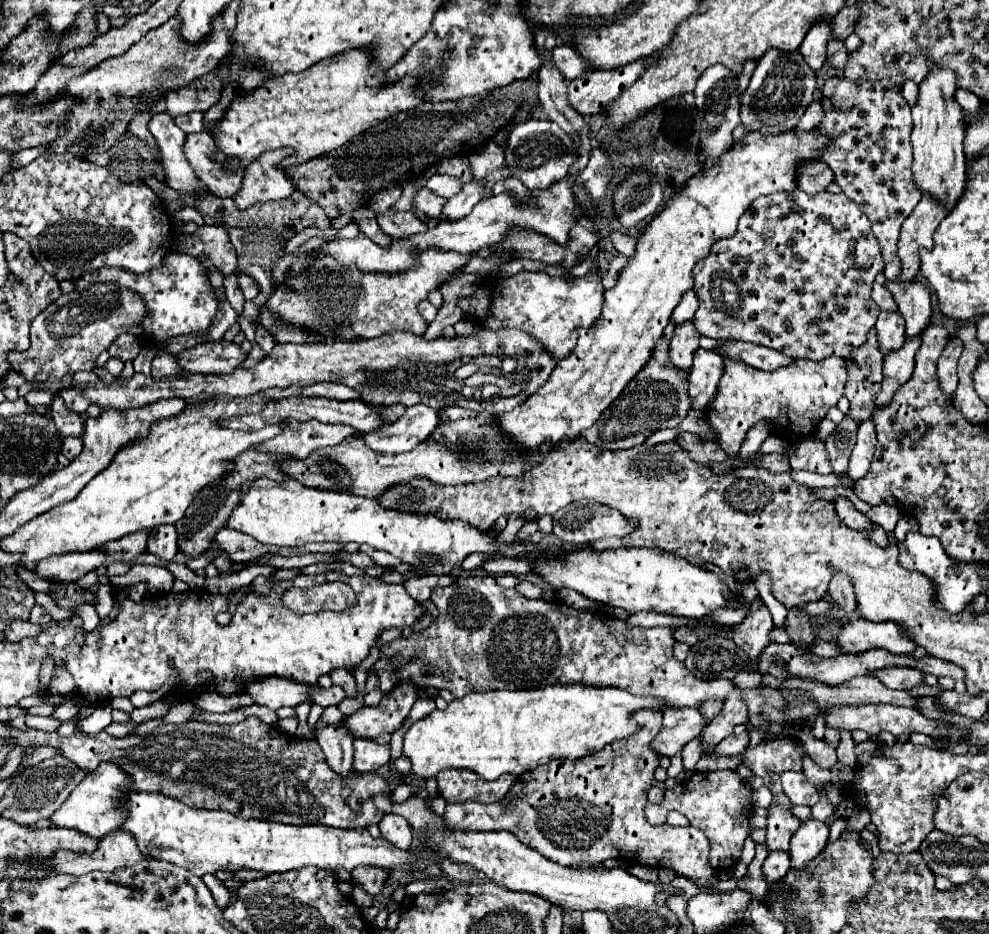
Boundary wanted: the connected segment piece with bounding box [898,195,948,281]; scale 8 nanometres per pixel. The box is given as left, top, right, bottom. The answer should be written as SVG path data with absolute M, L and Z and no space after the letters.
M922 197L912 215L902 223L898 239L898 257L902 261L902 271L898 281L912 281L920 271L920 249L932 249L932 235L940 221L948 215L944 207L932 203L932 197Z

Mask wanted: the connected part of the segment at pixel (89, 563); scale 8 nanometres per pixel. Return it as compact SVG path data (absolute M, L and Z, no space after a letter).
M96 547L92 551L84 553L72 553L72 555L60 555L60 557L48 557L40 567L36 567L36 573L42 579L60 579L60 581L78 581L86 573L102 567L106 563L106 551L102 547Z

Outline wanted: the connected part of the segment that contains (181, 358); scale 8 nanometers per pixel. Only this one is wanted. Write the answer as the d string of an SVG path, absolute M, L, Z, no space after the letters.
M212 341L200 343L192 349L184 349L176 355L178 365L188 373L216 373L226 375L244 363L246 353L236 343Z

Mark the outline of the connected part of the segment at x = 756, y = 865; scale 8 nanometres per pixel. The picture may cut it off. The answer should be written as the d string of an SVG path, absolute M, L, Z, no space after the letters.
M756 843L755 848L755 857L748 865L747 874L737 883L737 888L750 891L757 899L761 899L768 891L768 885L762 873L762 863L769 852L763 844Z

